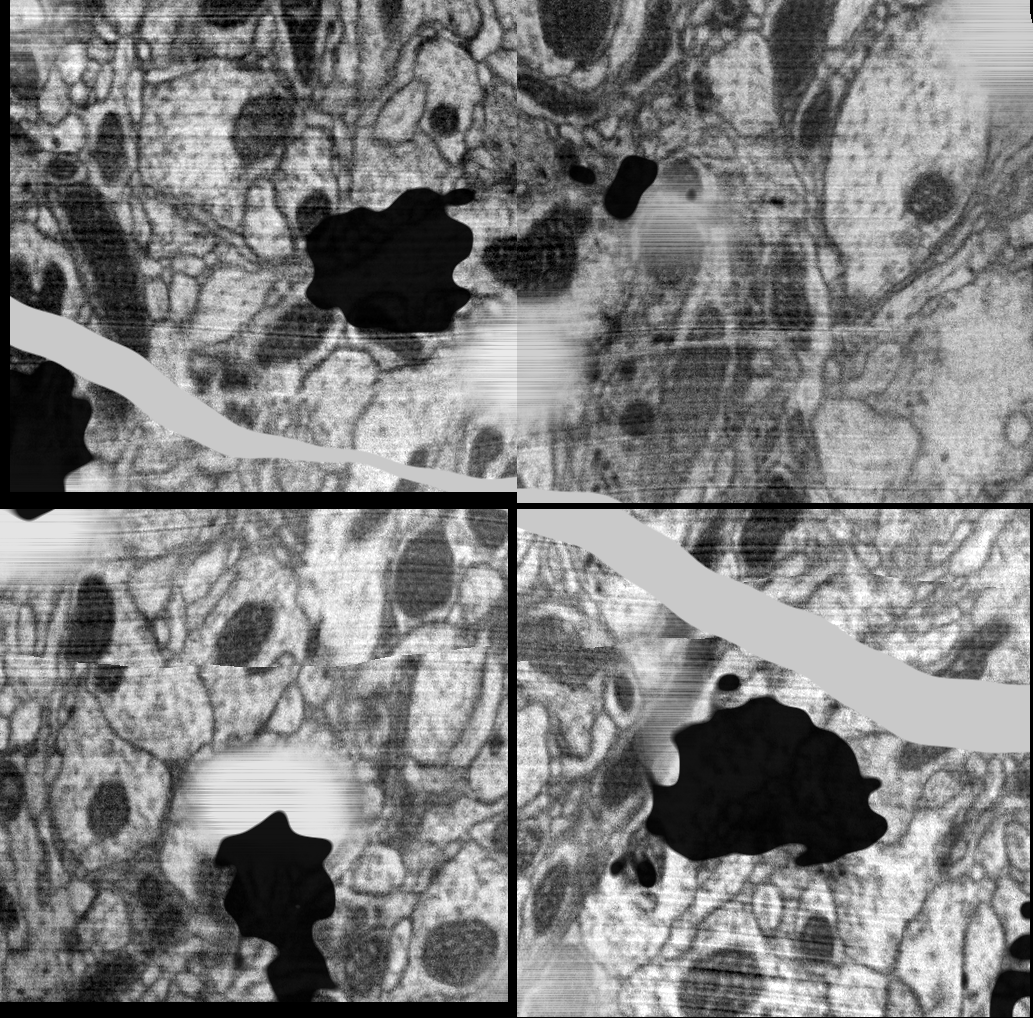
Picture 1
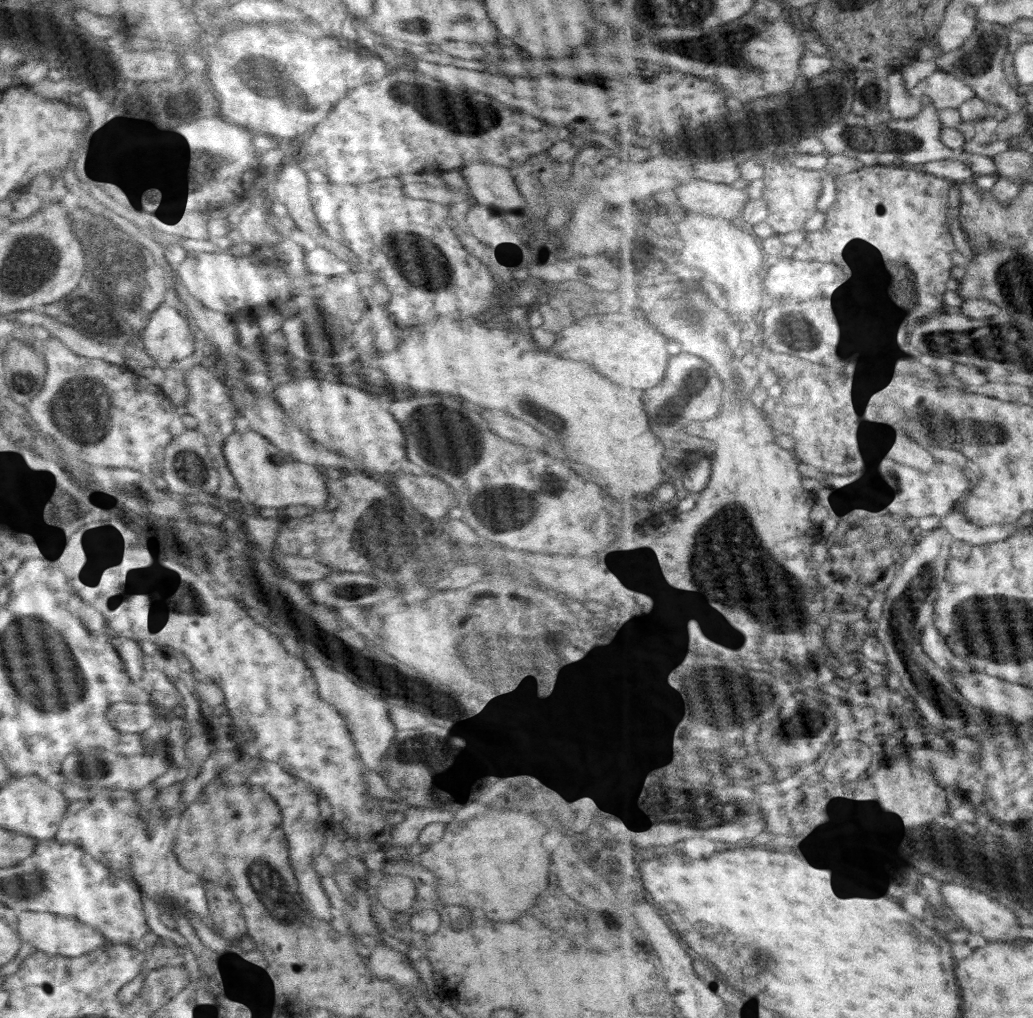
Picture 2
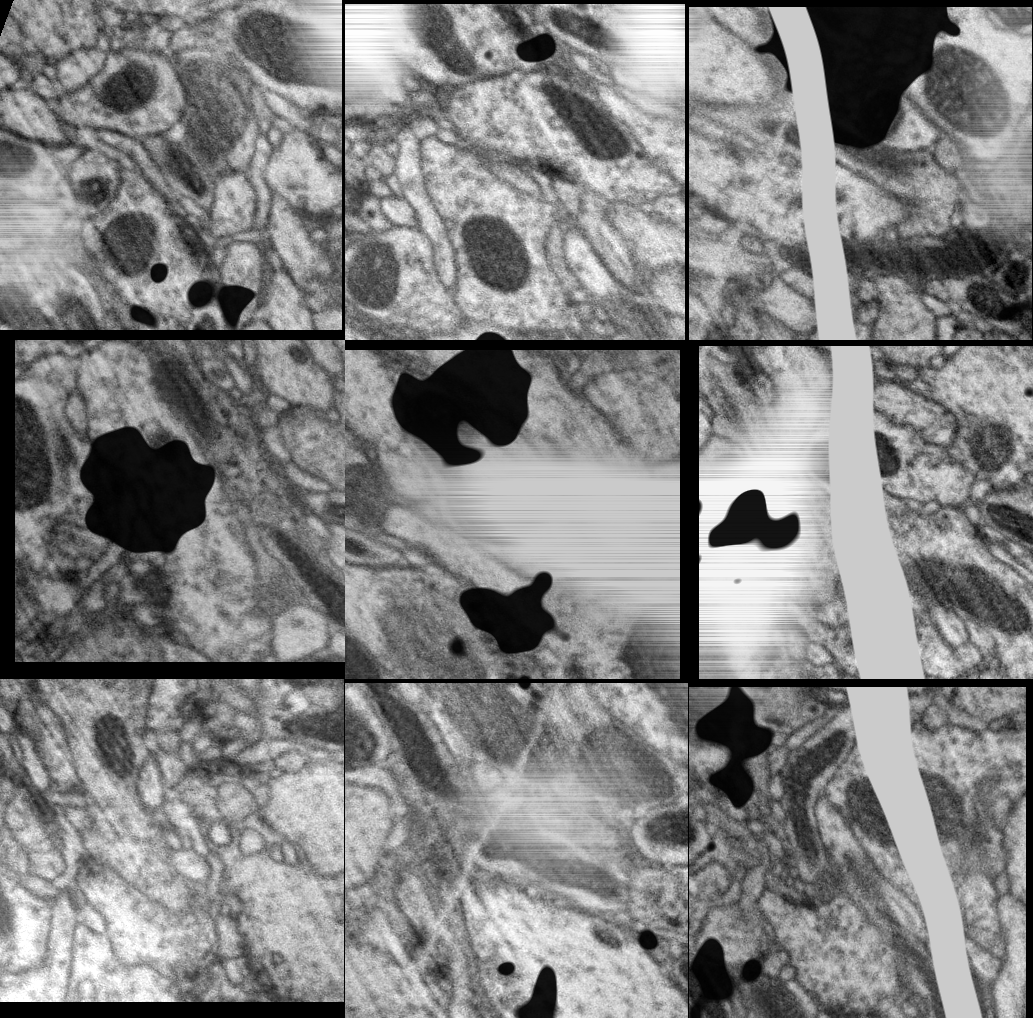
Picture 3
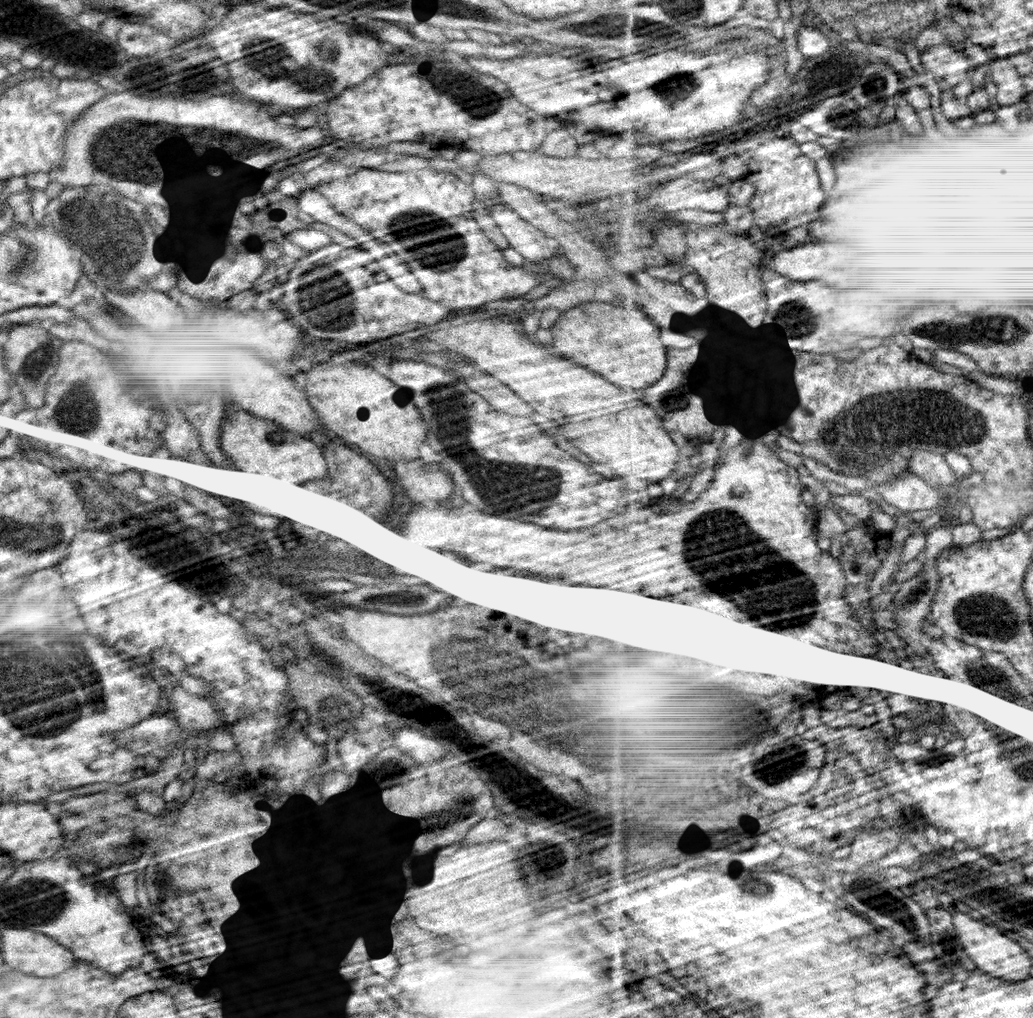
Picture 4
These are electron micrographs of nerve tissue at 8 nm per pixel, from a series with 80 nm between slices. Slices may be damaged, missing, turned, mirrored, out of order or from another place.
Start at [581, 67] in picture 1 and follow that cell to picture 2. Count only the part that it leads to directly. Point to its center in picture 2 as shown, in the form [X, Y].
[936, 645]

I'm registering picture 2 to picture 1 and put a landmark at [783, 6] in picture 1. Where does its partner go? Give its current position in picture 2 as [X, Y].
[979, 839]

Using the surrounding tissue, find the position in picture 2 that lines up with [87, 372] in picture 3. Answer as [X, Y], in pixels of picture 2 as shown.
[73, 564]

